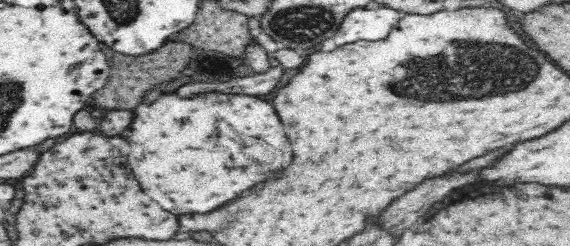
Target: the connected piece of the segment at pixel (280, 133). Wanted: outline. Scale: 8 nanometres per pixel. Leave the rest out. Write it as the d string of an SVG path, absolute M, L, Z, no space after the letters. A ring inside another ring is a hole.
M165 94L149 106L137 106L134 110L133 126L129 126L131 154L126 164L139 181L145 194L149 194L163 210L171 214L187 212L209 212L219 204L231 200L243 188L259 182L265 172L255 166L285 166L285 158L293 156L293 148L285 136L285 130L273 110L265 100L239 94L199 94L195 98L179 98L175 94Z

